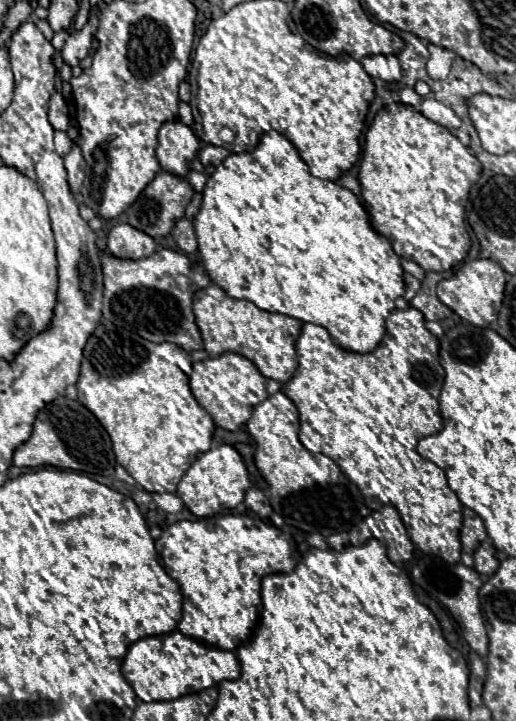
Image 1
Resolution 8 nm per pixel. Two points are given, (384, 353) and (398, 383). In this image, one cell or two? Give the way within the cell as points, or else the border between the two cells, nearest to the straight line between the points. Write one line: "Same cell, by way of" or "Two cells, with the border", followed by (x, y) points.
Same cell, by way of (395, 383)

